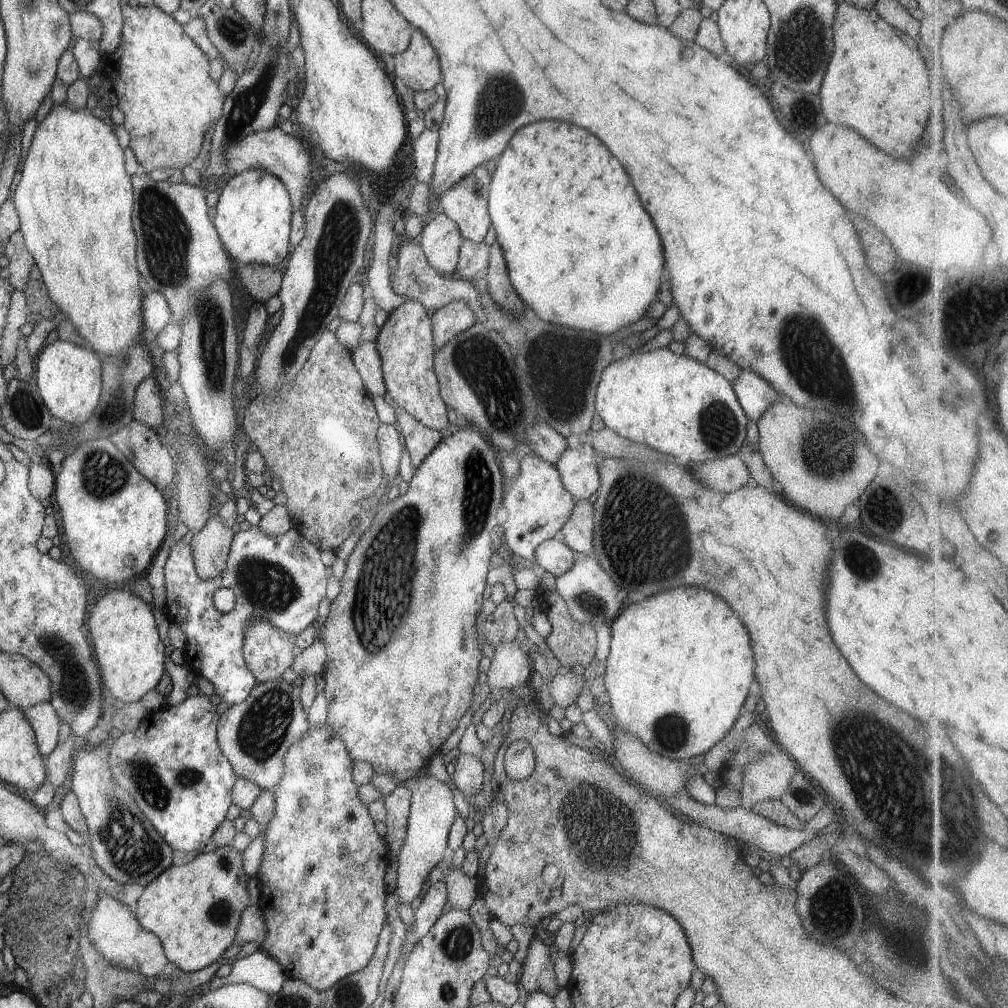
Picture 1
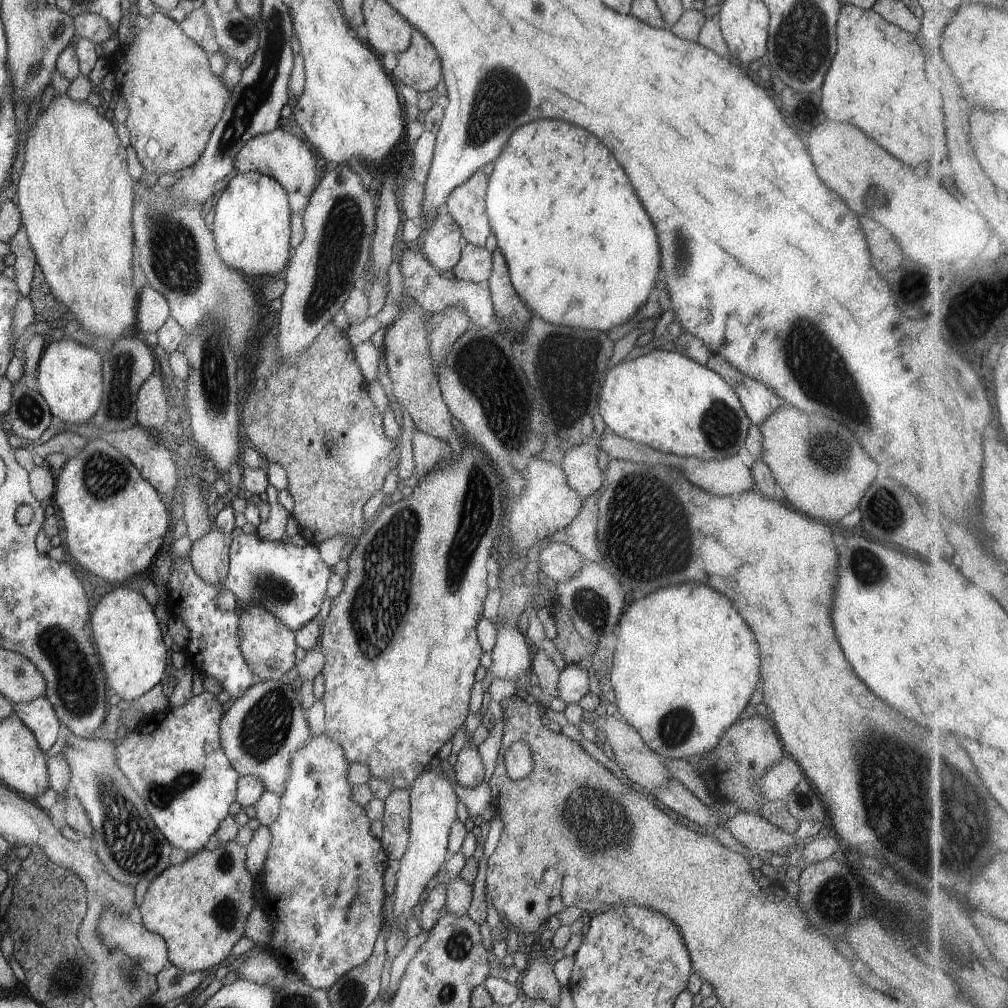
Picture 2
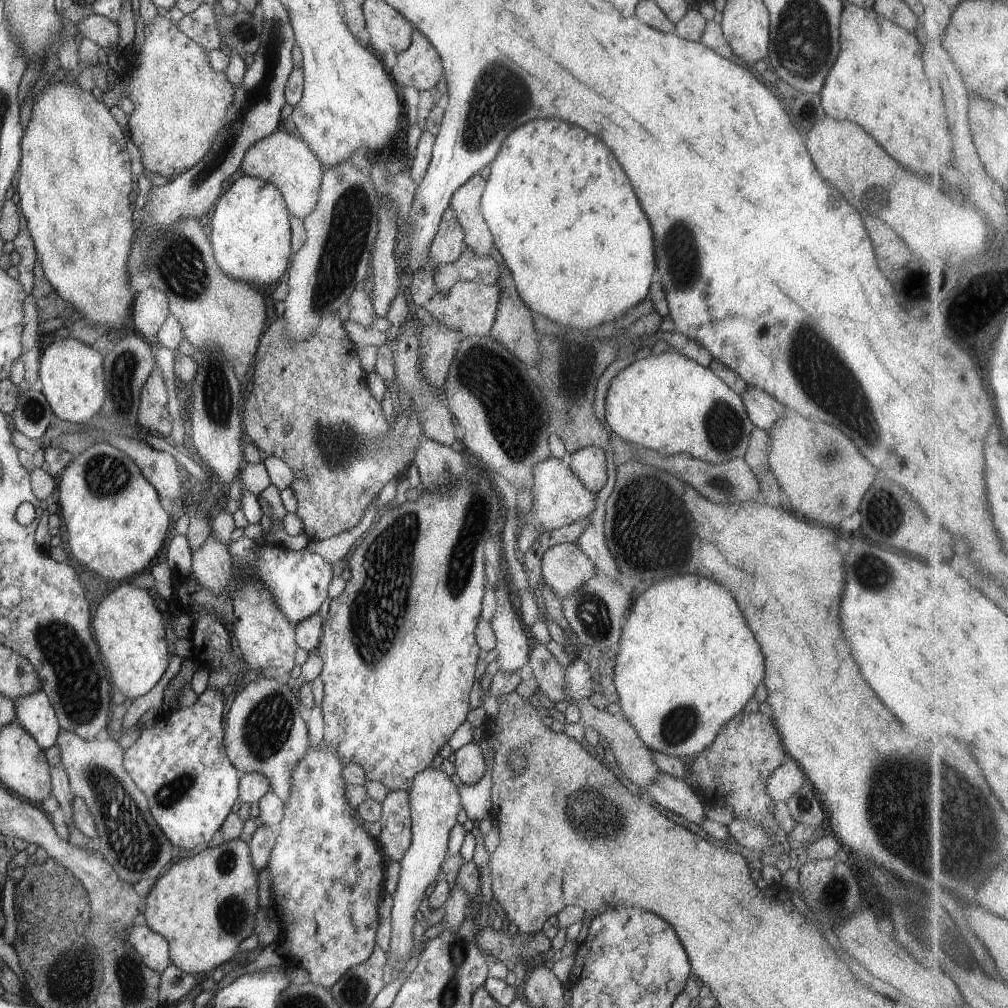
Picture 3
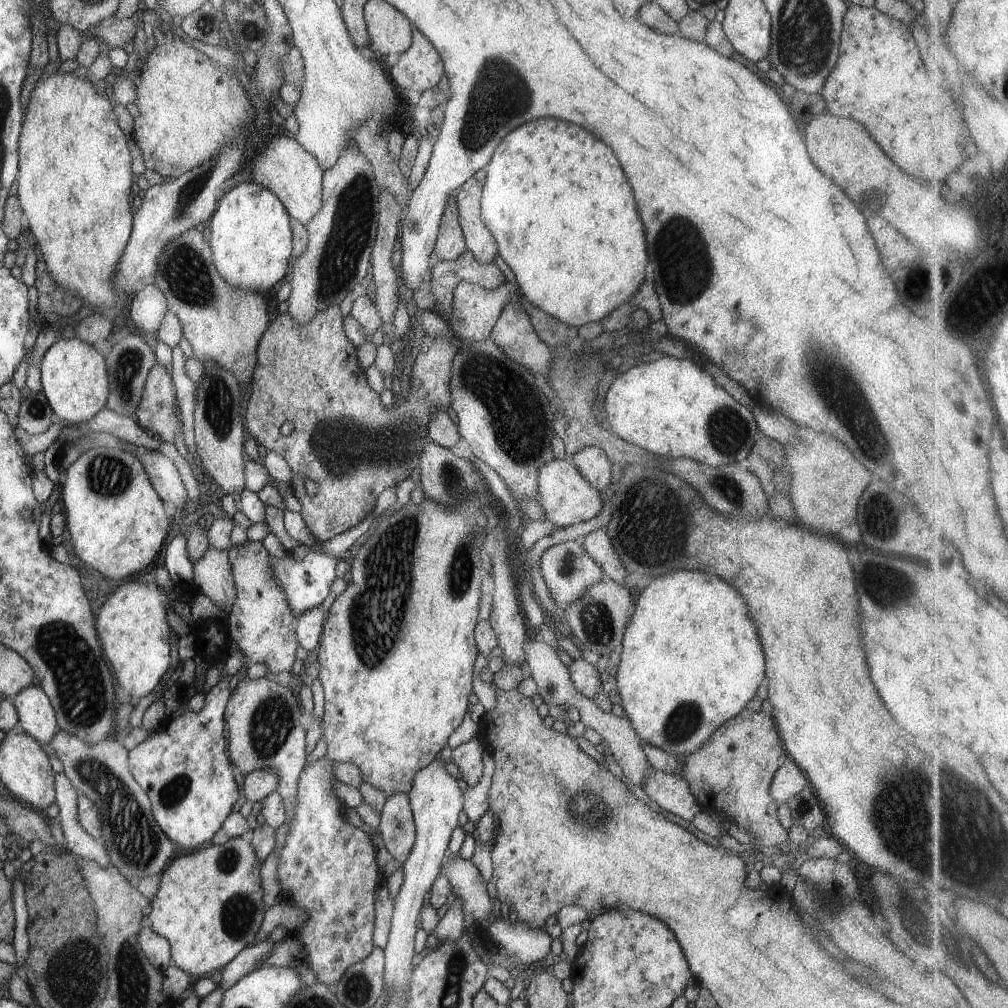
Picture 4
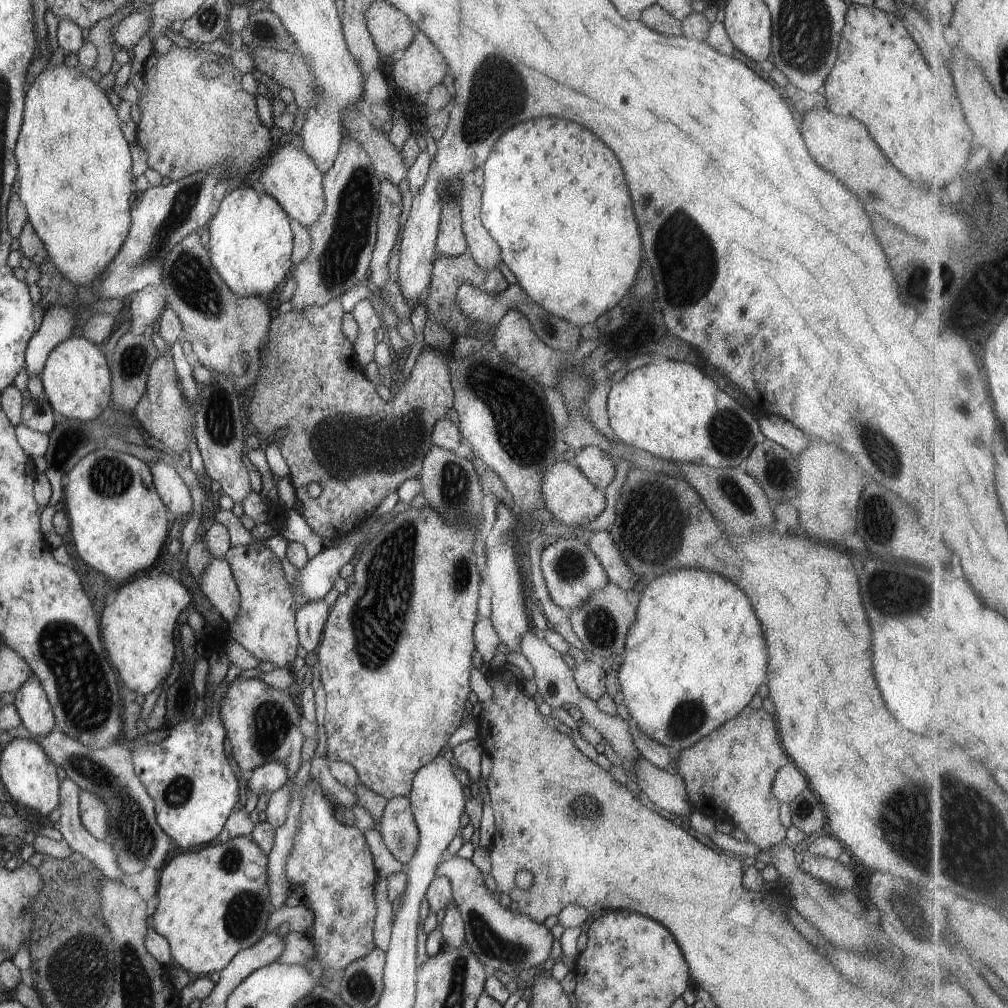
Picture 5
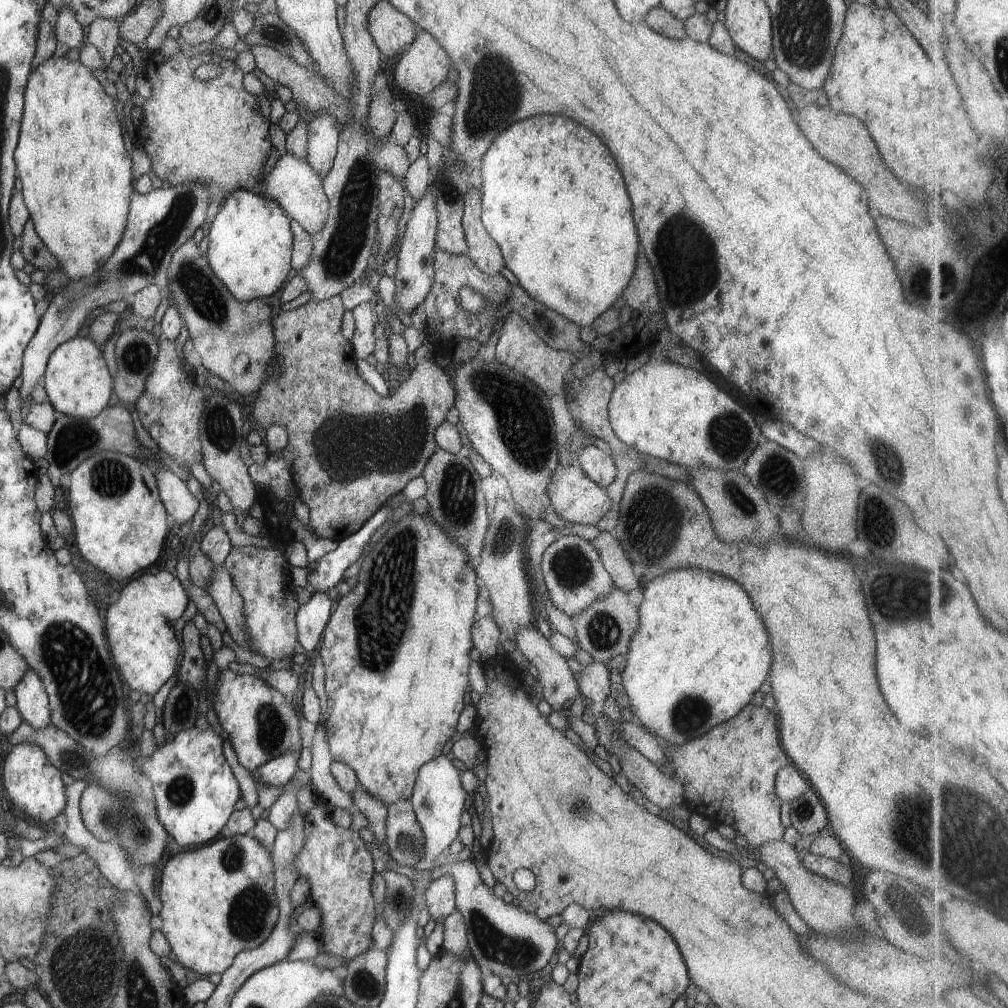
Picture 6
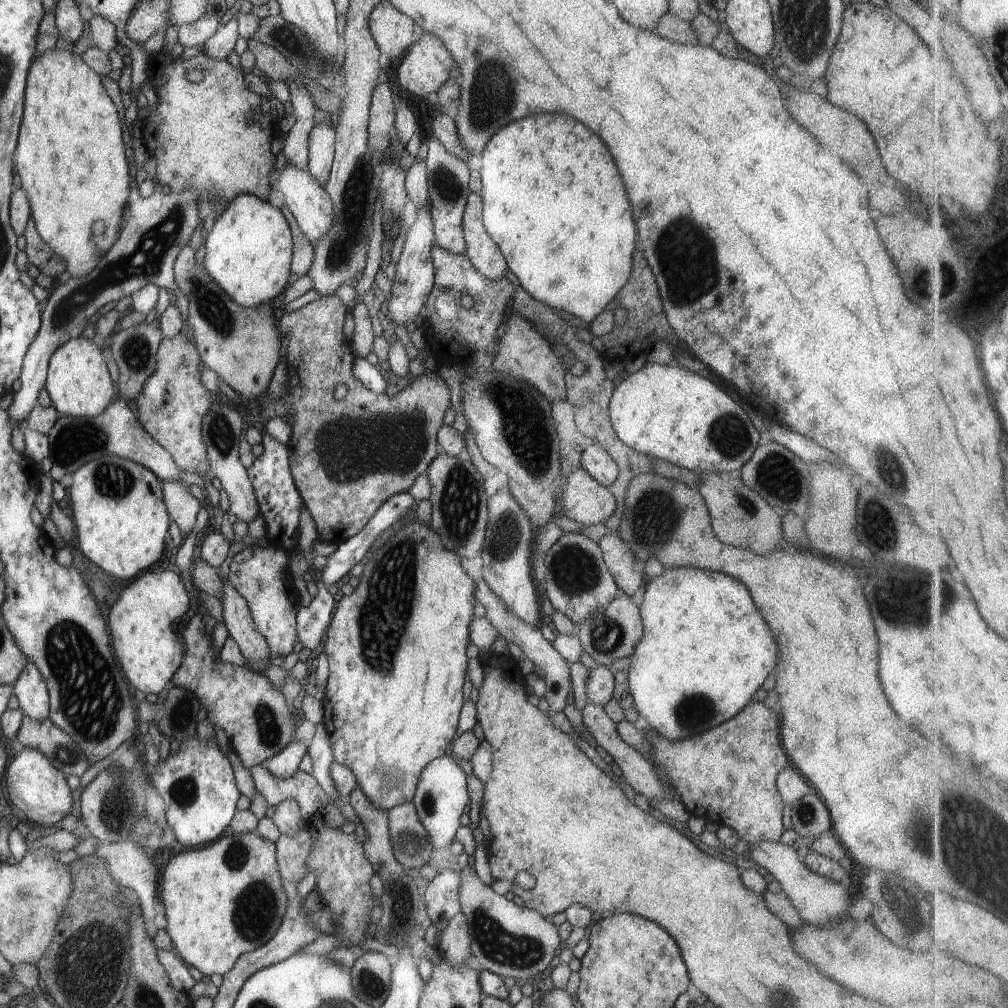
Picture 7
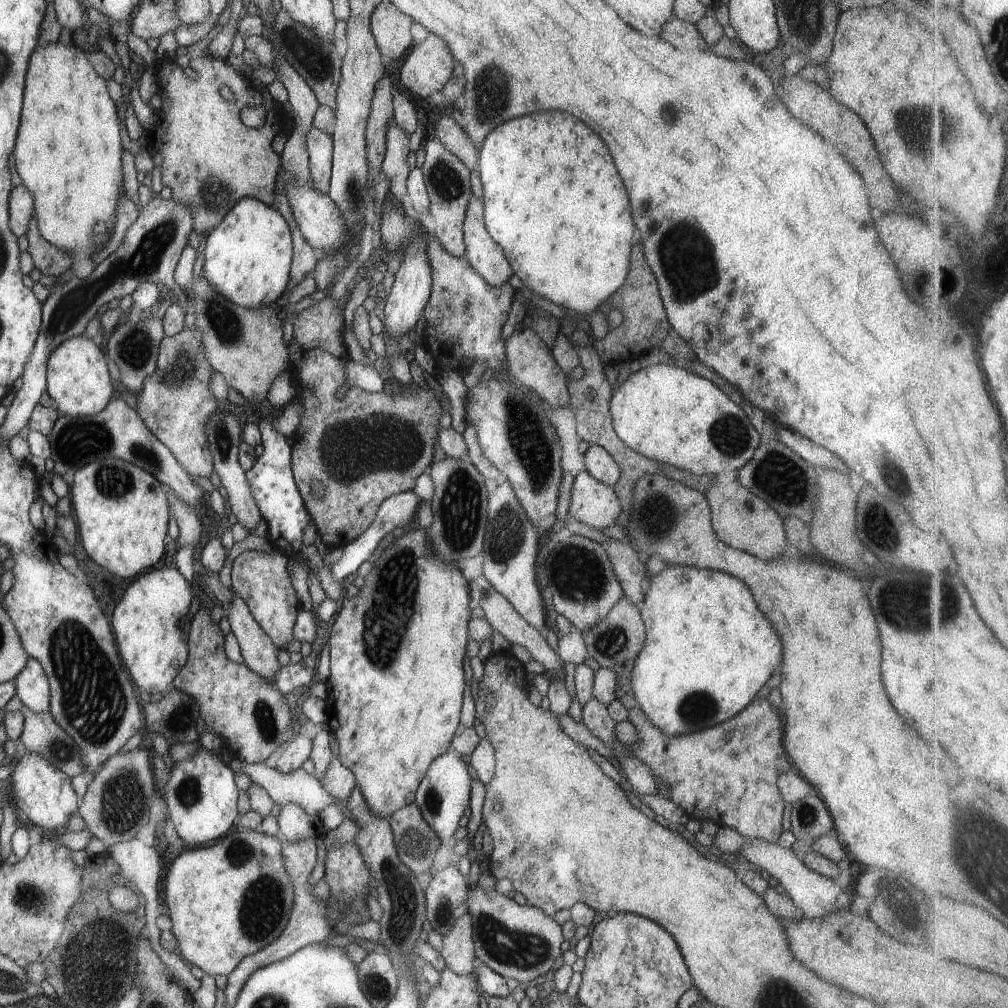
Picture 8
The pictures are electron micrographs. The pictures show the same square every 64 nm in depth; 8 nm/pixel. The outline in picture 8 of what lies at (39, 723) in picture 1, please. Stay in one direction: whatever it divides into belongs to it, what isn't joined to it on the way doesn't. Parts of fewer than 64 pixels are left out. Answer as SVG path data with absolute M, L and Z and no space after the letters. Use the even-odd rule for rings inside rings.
M28 658L14 679L15 692L23 707L31 712L48 712L50 690L48 678L35 658Z

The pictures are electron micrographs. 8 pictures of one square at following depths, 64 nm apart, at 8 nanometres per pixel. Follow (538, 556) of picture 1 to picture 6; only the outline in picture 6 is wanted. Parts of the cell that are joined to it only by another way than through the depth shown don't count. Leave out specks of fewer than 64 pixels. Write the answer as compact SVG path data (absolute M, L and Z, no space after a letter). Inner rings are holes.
M576 534L561 535L543 550L541 561L542 579L544 589L547 593L549 602L567 614L567 616L577 616L583 612L589 604L595 600L601 600L613 590L613 582L601 560L597 550L591 546L590 541L581 539Z

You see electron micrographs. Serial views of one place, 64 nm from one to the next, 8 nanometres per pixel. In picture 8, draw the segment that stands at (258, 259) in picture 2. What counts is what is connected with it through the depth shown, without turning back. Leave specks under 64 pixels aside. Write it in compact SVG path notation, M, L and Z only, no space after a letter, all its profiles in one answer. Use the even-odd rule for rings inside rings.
M251 197L241 198L223 220L204 236L201 276L225 300L243 308L272 304L285 292L292 259L289 226L276 206Z

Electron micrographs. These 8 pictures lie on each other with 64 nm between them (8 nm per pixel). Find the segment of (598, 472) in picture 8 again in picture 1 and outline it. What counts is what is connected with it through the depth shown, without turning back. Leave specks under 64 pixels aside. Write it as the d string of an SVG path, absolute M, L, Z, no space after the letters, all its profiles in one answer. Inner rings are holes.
M588 444L566 449L559 455L555 467L563 488L575 501L587 499L599 486L599 474L594 451Z

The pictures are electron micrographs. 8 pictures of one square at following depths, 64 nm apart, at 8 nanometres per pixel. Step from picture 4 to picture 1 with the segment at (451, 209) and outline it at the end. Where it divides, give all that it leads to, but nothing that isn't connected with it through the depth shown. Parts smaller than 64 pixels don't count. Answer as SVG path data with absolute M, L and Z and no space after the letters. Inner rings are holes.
M437 213L431 220L424 220L420 232L419 244L429 266L442 275L453 277L463 239L456 224L445 213Z

